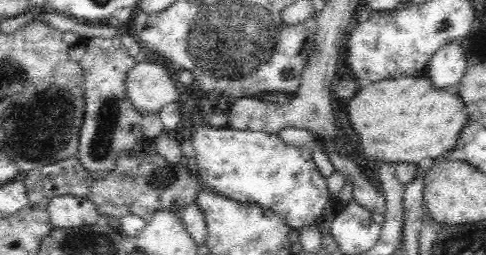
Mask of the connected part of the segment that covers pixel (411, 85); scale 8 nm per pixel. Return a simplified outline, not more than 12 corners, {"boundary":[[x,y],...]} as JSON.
{"boundary":[[428,76],[366,82],[348,104],[358,152],[440,160],[470,124]]}

